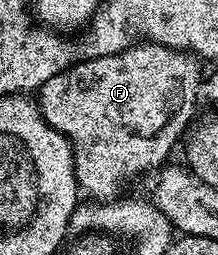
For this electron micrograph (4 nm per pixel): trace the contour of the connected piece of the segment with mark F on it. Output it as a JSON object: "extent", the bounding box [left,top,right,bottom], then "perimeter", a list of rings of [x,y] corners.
{"extent":[35,41,202,201],"perimeter":[[[137,41],[114,55],[74,63],[69,70],[51,77],[51,81],[41,87],[35,102],[47,125],[63,133],[72,143],[77,185],[84,194],[86,191],[91,198],[101,199],[97,201],[116,200],[122,194],[121,183],[144,171],[156,172],[170,158],[173,146],[180,141],[181,134],[183,139],[194,122],[193,110],[202,94],[201,66],[202,60],[190,52],[174,51],[162,43]]]}

